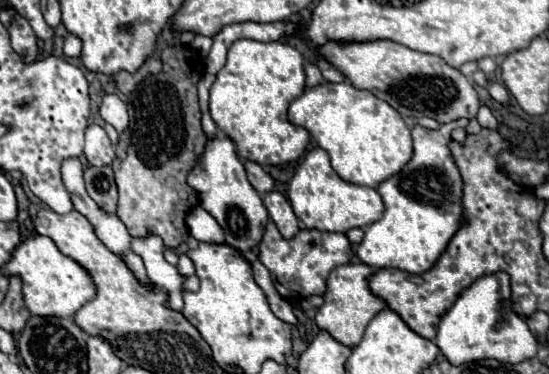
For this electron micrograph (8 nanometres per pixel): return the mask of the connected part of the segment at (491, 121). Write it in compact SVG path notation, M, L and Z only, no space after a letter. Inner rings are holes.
M482 105L480 107L480 111L478 111L478 115L476 115L476 119L478 119L478 123L482 125L482 127L498 127L498 121L496 121L496 117L492 115L492 111L490 111L490 107L486 107L486 105Z

